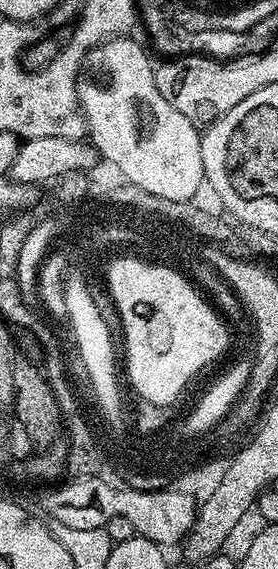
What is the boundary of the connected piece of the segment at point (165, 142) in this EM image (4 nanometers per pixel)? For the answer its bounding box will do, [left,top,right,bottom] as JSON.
[75,37,205,203]

